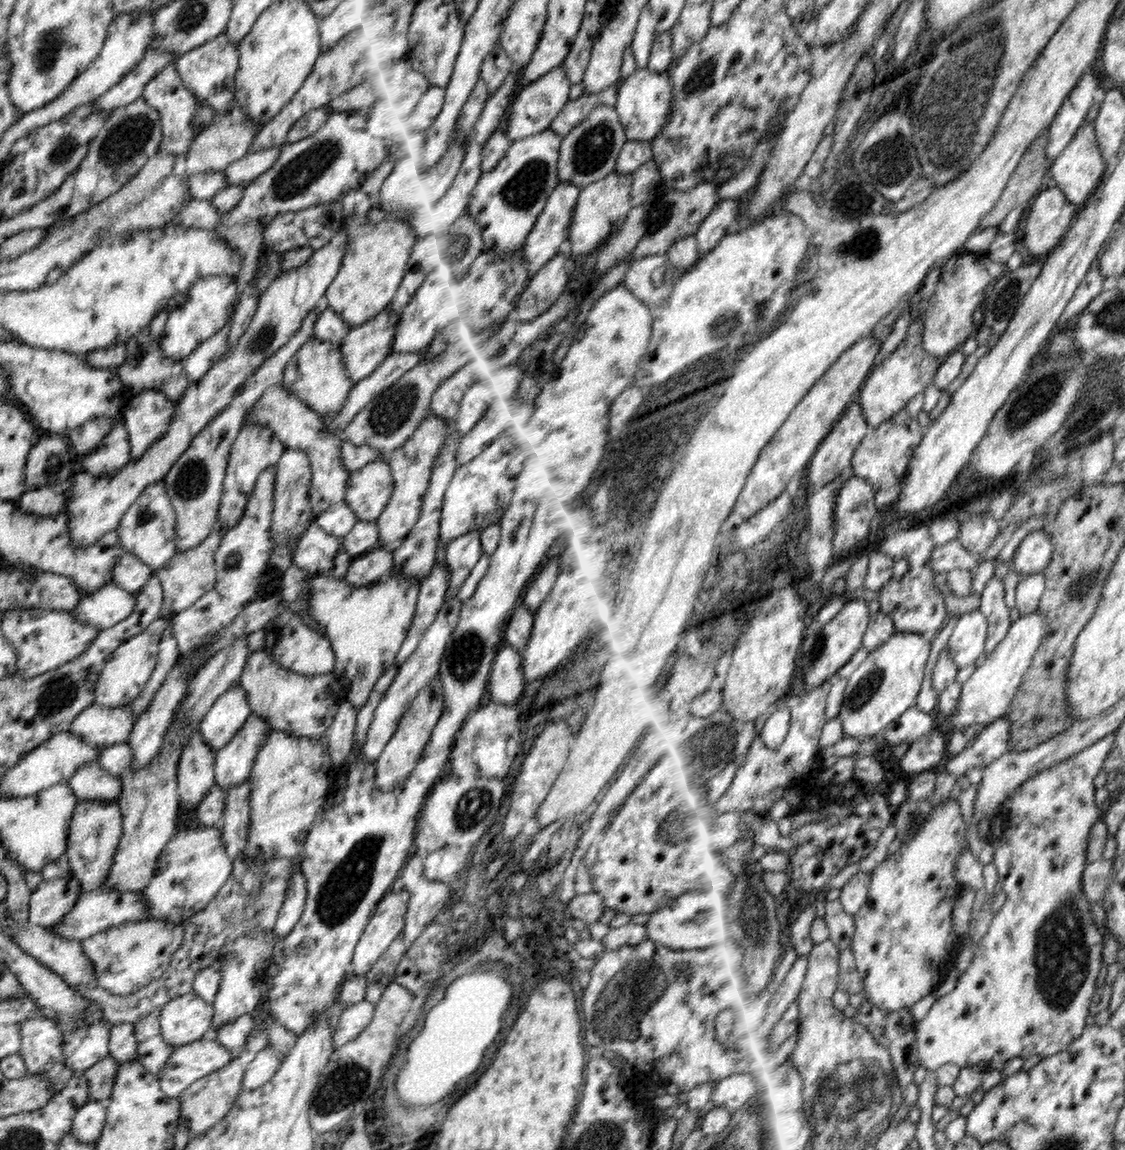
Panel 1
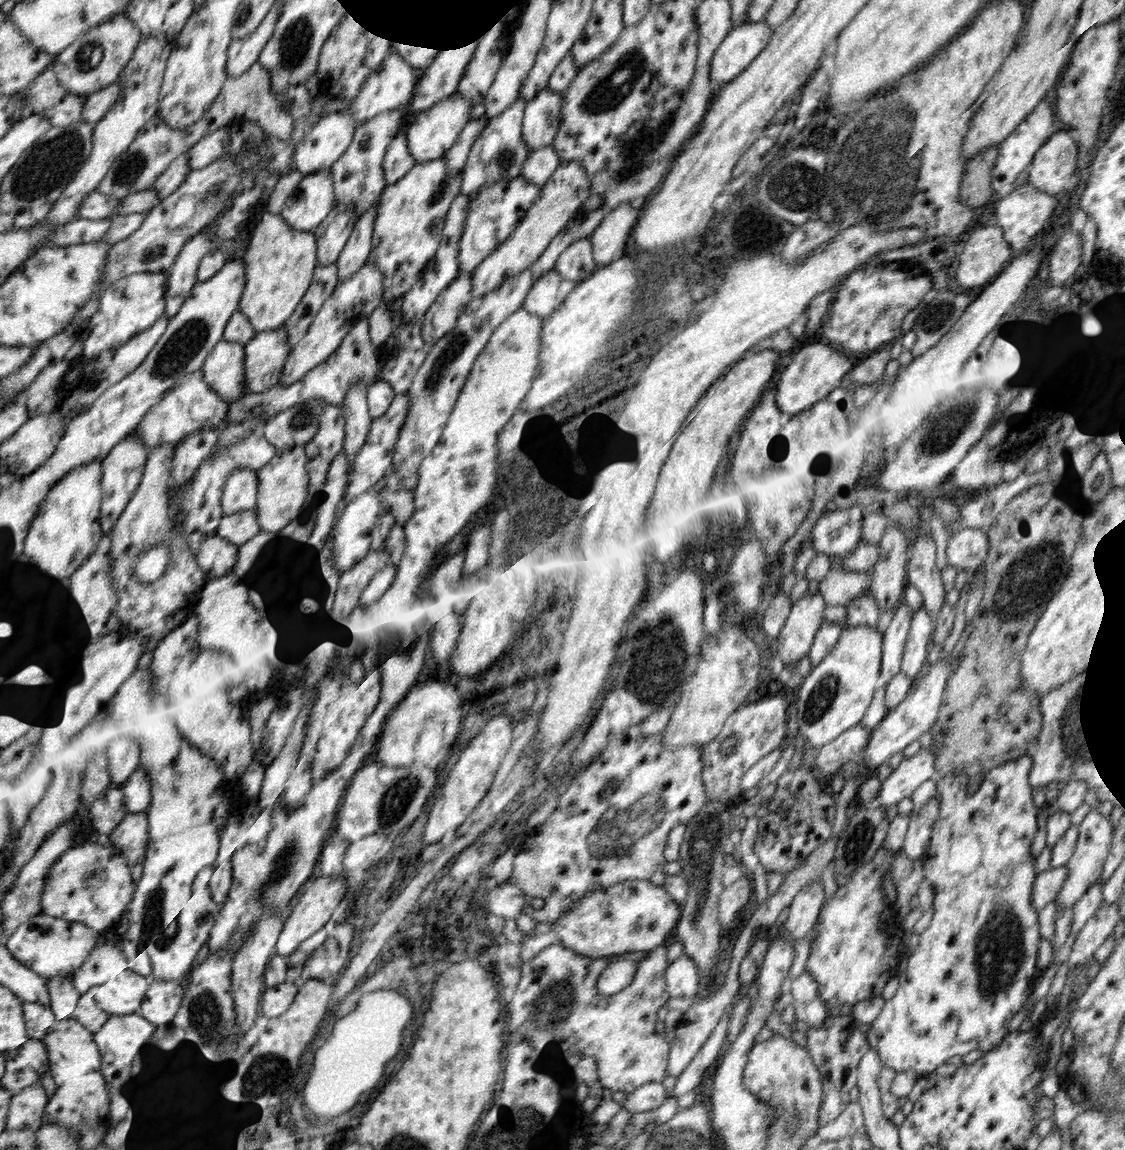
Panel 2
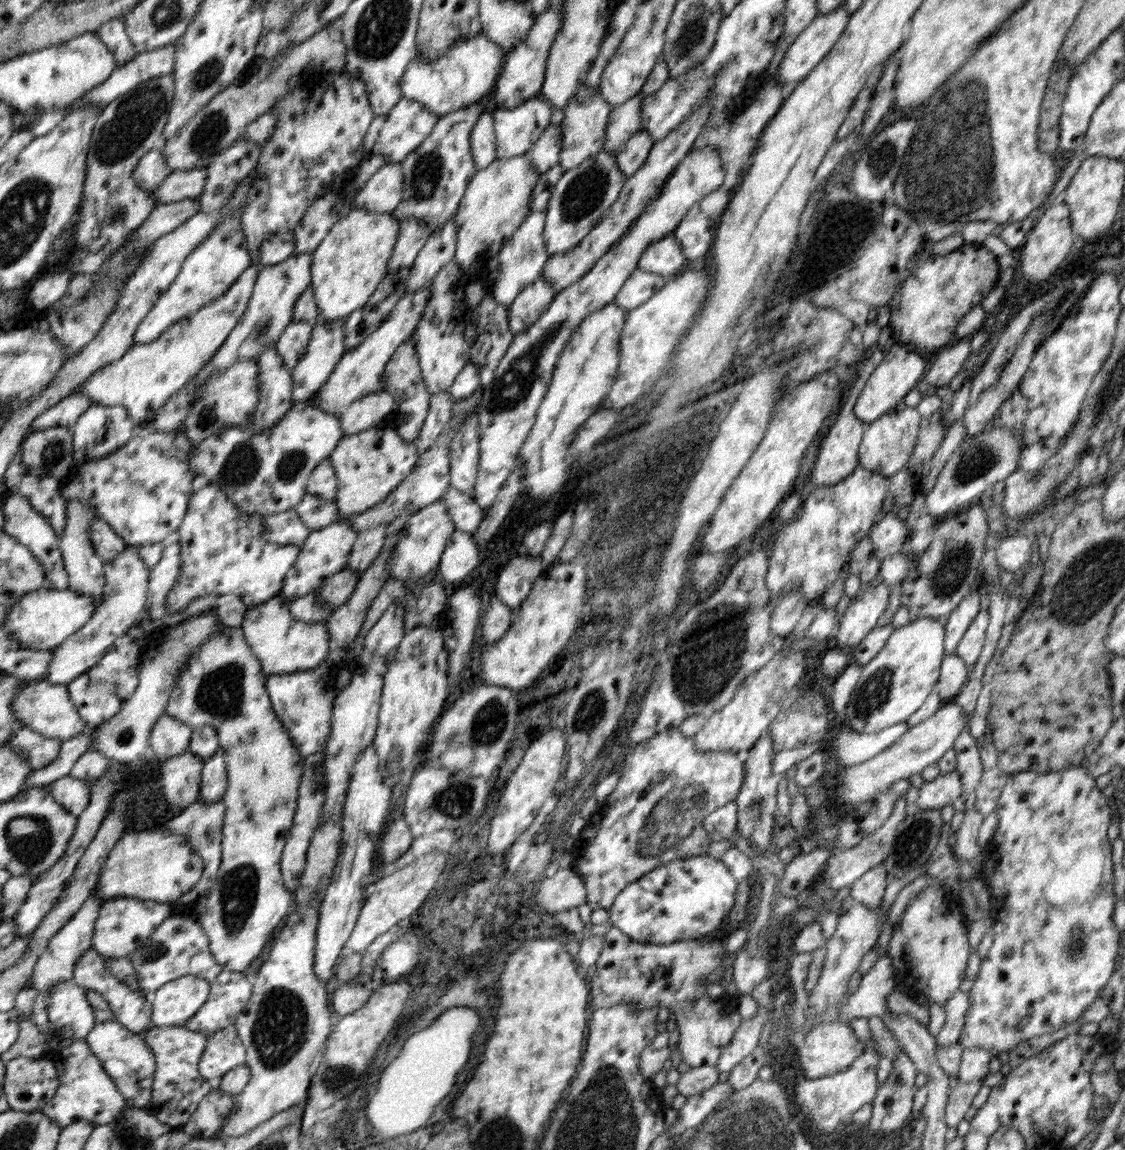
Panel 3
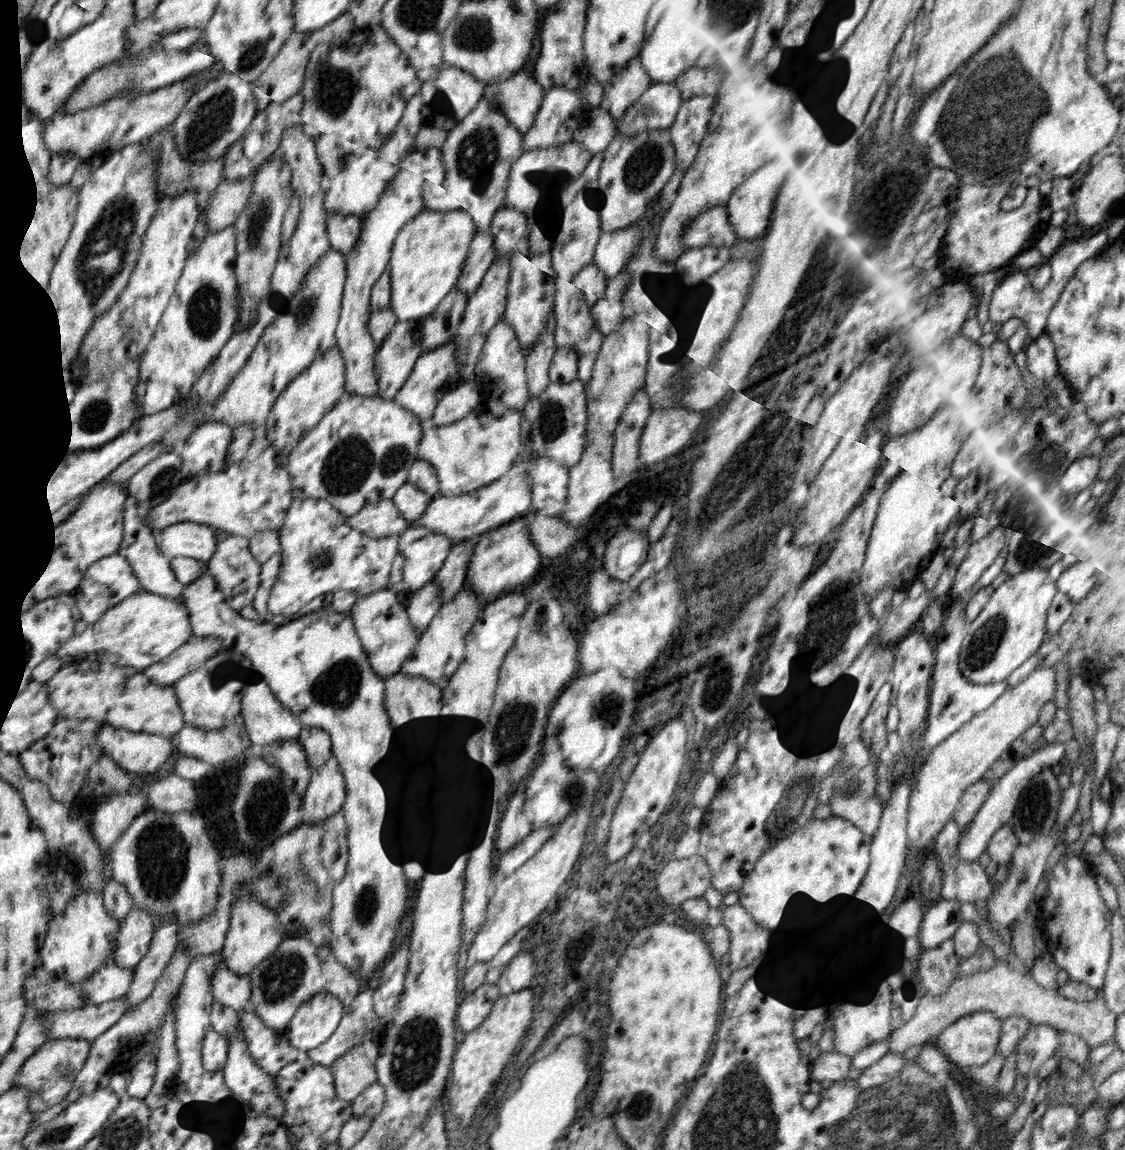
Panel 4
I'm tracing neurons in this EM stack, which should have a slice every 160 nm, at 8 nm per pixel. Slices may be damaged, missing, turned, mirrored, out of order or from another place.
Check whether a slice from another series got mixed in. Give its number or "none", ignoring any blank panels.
none

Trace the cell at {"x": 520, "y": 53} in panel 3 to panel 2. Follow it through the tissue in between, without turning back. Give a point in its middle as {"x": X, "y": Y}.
{"x": 441, "y": 80}

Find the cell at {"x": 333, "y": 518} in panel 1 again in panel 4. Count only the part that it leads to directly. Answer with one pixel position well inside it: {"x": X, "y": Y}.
{"x": 414, "y": 501}

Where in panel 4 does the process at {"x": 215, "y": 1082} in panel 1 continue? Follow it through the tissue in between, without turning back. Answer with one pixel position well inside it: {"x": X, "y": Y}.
{"x": 356, "y": 1071}

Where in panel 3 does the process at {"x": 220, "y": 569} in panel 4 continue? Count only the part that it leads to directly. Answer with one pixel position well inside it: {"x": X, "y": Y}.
{"x": 125, "y": 594}

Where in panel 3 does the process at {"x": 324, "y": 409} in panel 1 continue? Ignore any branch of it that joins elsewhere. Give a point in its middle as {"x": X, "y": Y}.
{"x": 295, "y": 341}

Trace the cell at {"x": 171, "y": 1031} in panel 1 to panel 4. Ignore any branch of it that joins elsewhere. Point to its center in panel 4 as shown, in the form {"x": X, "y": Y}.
{"x": 315, "y": 1022}

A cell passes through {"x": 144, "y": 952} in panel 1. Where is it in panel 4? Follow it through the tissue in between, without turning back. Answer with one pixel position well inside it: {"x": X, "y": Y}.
{"x": 253, "y": 932}

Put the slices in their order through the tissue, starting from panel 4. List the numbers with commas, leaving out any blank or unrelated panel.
4, 3, 2, 1

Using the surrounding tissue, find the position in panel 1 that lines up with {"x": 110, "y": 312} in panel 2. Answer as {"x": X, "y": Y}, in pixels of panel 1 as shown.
{"x": 184, "y": 302}

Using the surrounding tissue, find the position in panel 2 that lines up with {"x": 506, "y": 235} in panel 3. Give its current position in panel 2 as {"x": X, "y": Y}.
{"x": 413, "y": 247}

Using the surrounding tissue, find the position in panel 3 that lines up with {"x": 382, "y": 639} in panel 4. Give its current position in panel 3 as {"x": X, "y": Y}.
{"x": 271, "y": 647}

